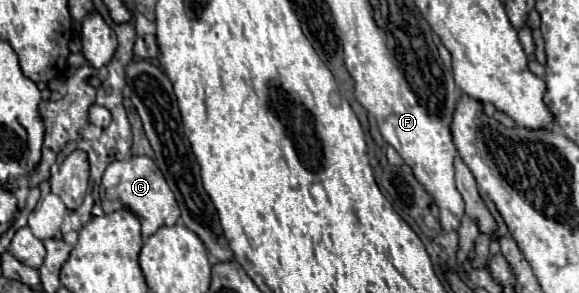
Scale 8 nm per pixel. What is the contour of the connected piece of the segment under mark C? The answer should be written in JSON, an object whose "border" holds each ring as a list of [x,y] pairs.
{"border":[[[132,155],[126,161],[114,161],[102,175],[100,201],[104,213],[118,209],[130,209],[142,223],[142,235],[148,237],[162,226],[172,226],[180,218],[180,209],[174,193],[162,177],[162,171],[146,155]]]}

